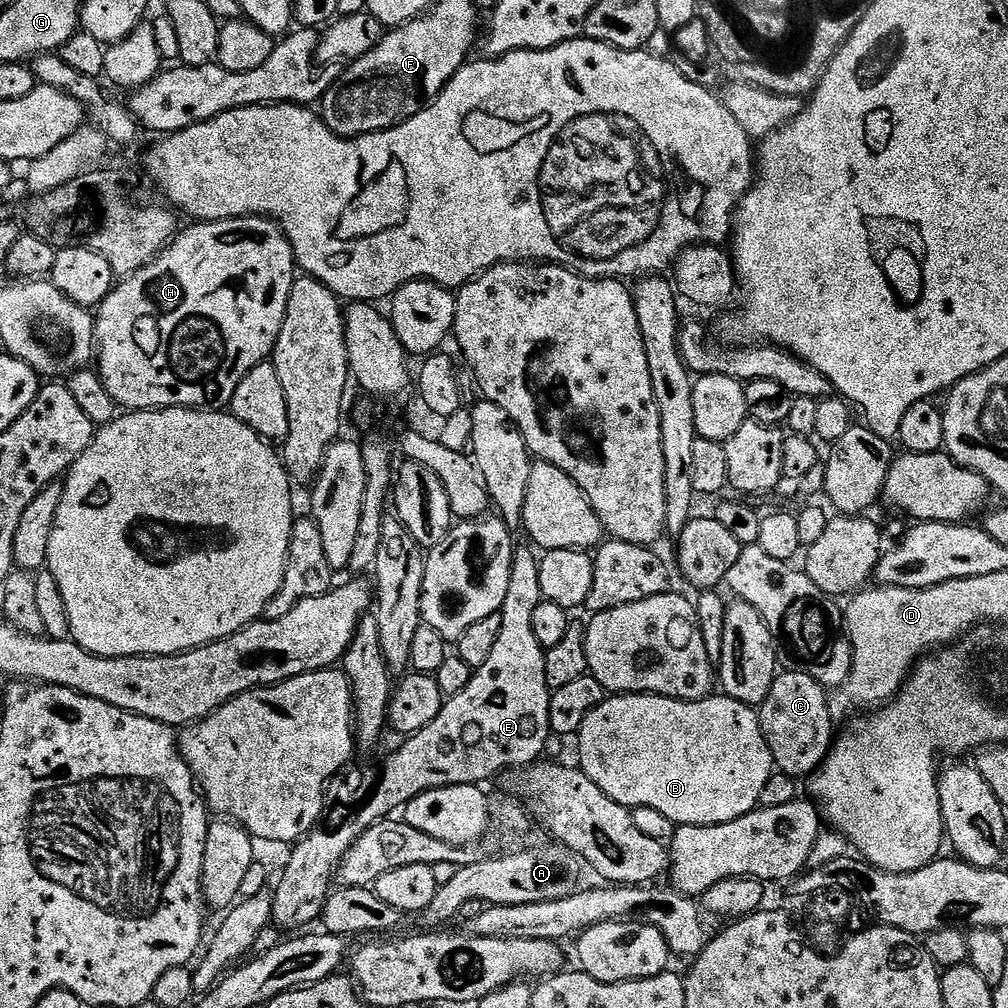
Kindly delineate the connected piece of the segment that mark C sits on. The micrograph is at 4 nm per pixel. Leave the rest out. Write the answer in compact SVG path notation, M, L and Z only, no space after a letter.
M792 670L796 672L781 671L776 681L770 686L770 694L766 694L764 703L759 705L758 715L760 725L764 731L766 742L770 746L773 765L785 772L783 775L811 777L812 773L819 769L834 743L834 721L831 716L829 693L820 685L816 679L803 670Z

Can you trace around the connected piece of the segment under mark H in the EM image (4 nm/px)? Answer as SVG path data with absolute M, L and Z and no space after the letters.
M240 216L237 220L209 220L196 222L169 243L168 247L139 272L121 279L112 292L98 305L94 312L96 321L96 347L98 349L98 375L104 389L124 410L151 410L154 408L198 408L201 410L224 410L234 398L234 390L242 378L254 366L265 363L271 357L286 318L286 302L290 302L292 283L298 279L298 265L292 247L280 225L263 216Z

